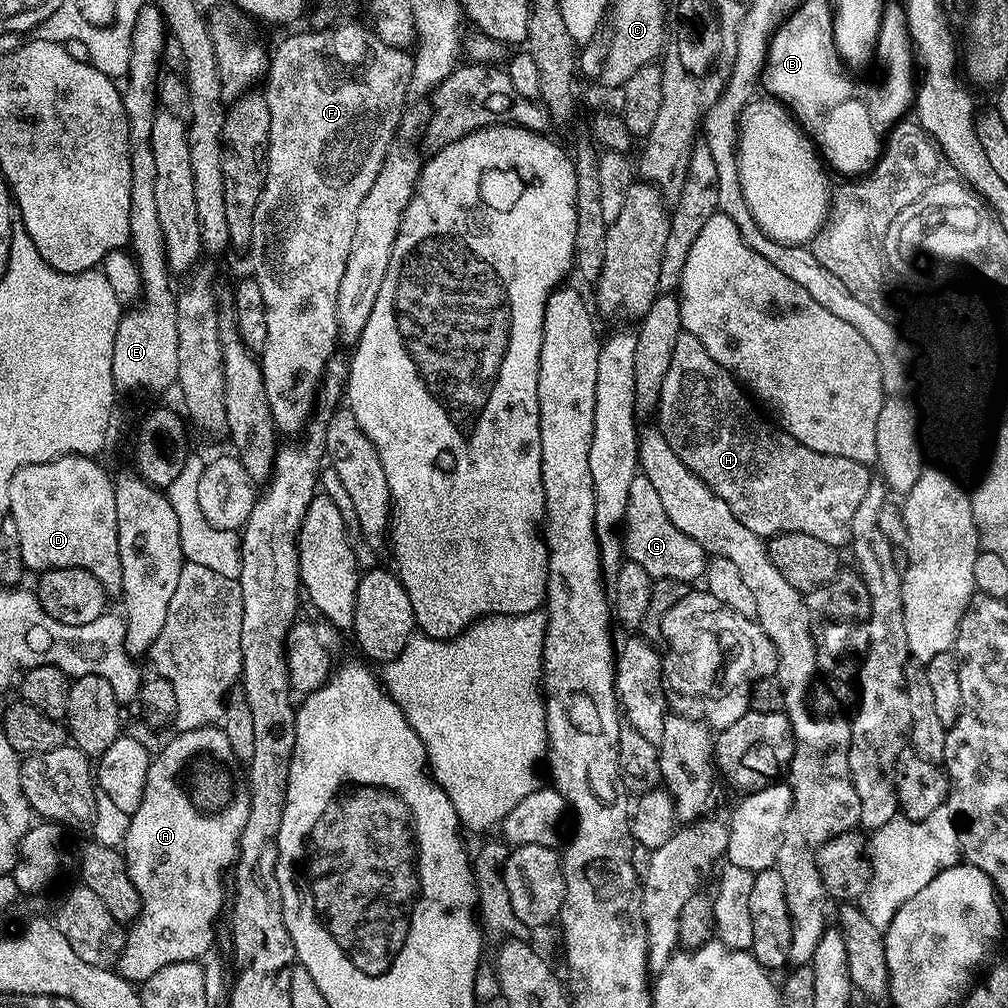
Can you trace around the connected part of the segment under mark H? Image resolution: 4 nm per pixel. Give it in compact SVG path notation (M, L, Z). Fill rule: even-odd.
M681 331L670 354L670 370L666 370L658 405L658 427L666 442L670 442L670 450L686 462L686 466L715 496L734 510L734 518L738 518L746 530L754 530L754 534L761 538L797 531L843 549L852 539L850 522L854 522L854 510L858 510L858 502L862 502L868 489L869 465L810 450L810 446L798 442L783 428L773 427L771 423L763 424L751 403L753 401L736 377L706 354L706 346L702 346L694 334Z

